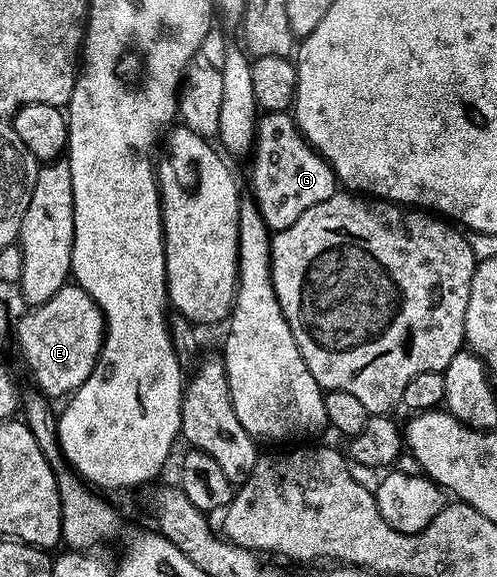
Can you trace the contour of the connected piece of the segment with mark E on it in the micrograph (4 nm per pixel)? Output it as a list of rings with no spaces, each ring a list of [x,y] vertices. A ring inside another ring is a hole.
[[[70,282],[59,292],[52,294],[48,302],[31,307],[29,311],[30,313],[16,324],[18,348],[22,351],[22,360],[26,363],[27,370],[34,375],[35,382],[39,384],[35,385],[47,397],[62,395],[65,397],[72,394],[86,381],[88,374],[92,374],[98,355],[102,352],[102,341],[106,339],[106,320],[102,317],[100,306],[96,306],[96,302],[83,288]]]

